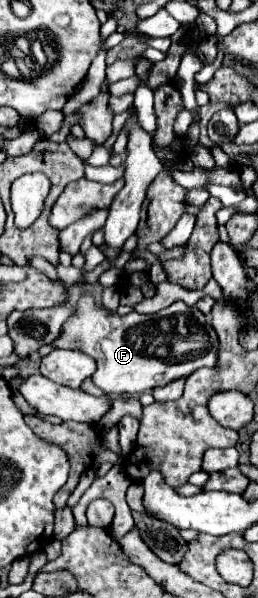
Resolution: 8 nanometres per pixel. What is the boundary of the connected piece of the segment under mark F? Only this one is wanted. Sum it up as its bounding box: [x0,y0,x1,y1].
[53,294,219,396]

